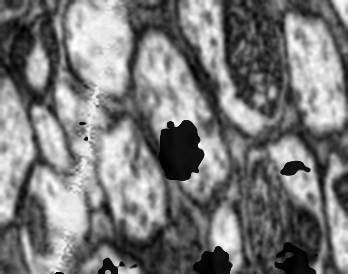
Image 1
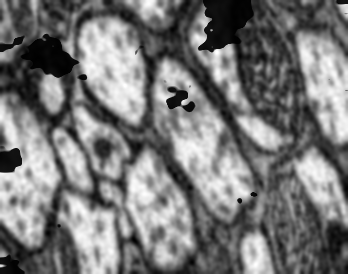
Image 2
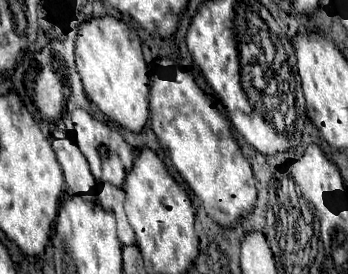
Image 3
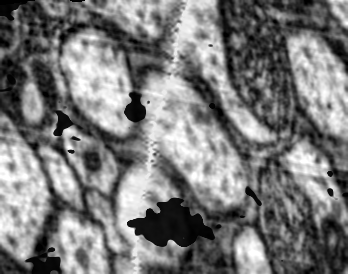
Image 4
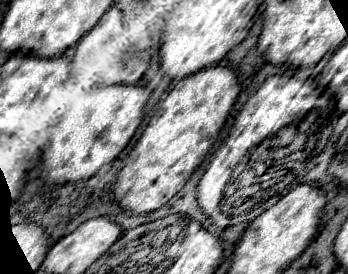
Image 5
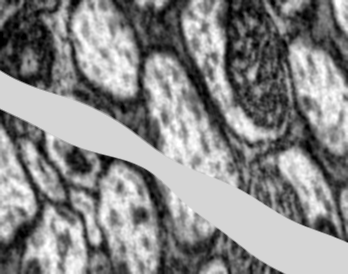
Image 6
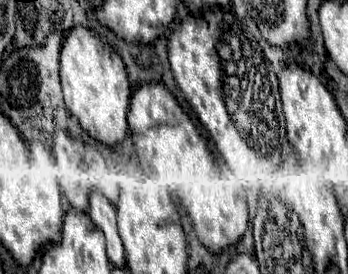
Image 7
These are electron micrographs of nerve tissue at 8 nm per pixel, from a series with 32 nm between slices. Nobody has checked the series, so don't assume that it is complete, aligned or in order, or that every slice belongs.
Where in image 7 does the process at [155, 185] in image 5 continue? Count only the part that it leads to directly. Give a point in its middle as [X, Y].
[178, 162]

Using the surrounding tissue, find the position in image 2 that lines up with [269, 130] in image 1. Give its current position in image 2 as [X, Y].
[290, 143]

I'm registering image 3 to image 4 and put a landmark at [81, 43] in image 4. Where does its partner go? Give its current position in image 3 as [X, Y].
[96, 35]

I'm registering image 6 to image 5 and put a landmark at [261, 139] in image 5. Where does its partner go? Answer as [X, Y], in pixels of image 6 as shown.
[226, 56]

